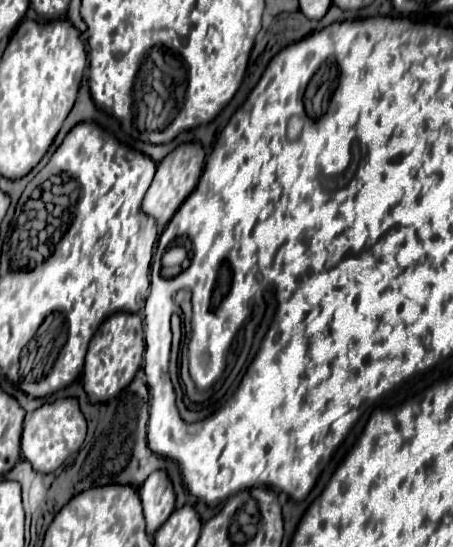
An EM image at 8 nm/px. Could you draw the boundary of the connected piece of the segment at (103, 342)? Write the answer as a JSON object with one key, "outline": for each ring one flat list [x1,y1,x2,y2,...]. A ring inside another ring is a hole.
{"outline":[[115,313,111,315,91,339,85,371,83,371,83,389,89,397,89,403,107,403,117,397,135,377,143,363,143,321,133,313]]}

